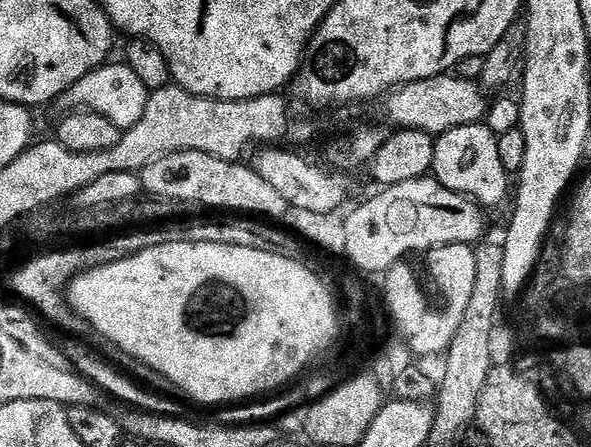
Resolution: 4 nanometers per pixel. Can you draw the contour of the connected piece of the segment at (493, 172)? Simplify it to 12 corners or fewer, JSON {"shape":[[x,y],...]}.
{"shape":[[483,122],[435,136],[431,174],[481,208],[510,199],[501,140]]}

